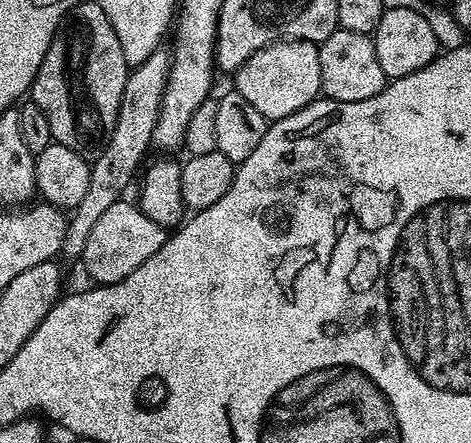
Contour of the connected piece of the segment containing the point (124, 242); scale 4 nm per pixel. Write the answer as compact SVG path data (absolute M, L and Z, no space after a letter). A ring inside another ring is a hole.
M123 200L112 204L112 208L108 208L108 212L100 216L100 220L96 220L96 225L88 235L88 244L84 244L82 249L80 262L81 265L86 265L86 270L95 278L95 283L107 286L136 272L136 268L140 268L140 264L148 260L148 256L160 252L167 237L167 227L148 220L148 216L144 216L144 212L133 201Z

